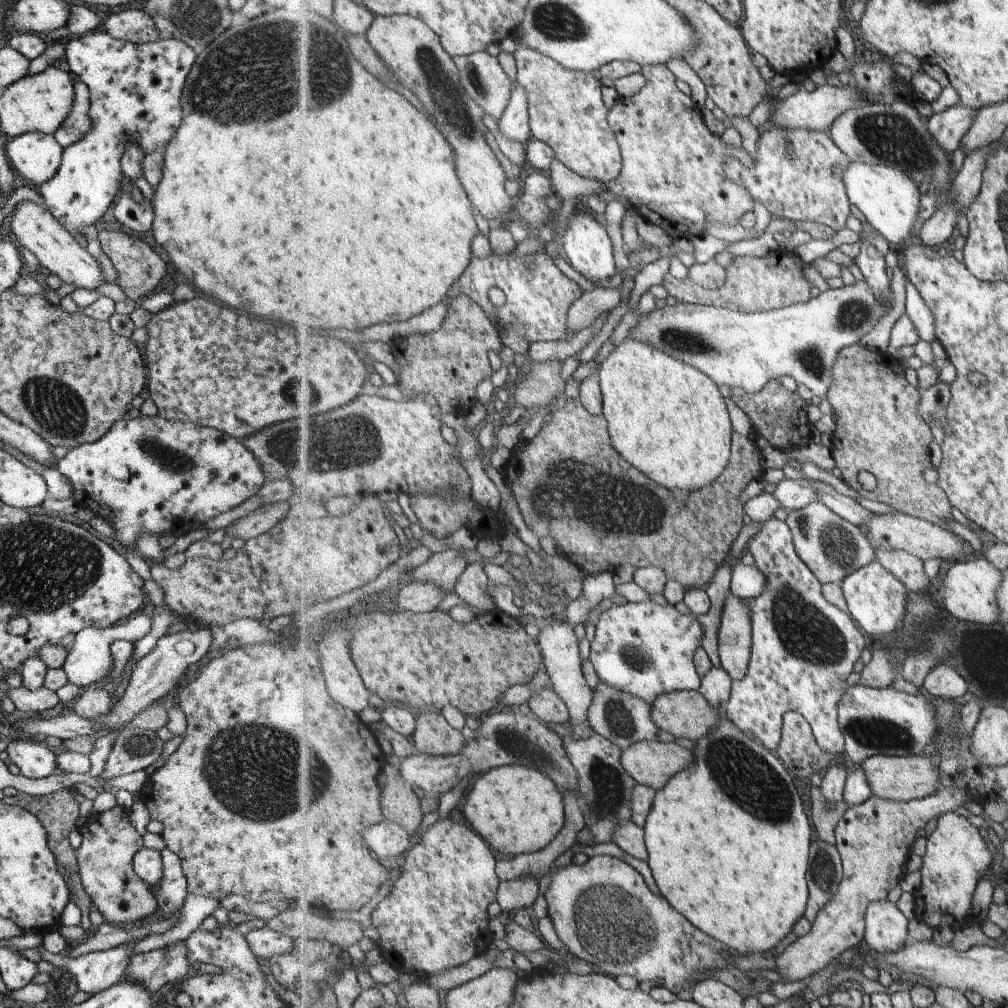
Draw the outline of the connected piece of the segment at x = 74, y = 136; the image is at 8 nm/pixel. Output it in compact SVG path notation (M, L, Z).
M75 77L72 79L72 87L71 110L53 133L61 148L69 146L79 140L87 131L90 131L88 88Z

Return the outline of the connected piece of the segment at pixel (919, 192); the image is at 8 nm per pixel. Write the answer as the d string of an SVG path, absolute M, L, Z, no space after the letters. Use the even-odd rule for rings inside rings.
M853 161L845 171L844 183L852 204L864 215L868 224L889 242L908 242L912 239L912 233L916 234L925 191L909 173L887 165Z

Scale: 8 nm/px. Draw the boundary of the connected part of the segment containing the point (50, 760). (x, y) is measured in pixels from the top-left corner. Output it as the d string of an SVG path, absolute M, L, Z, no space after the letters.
M15 739L6 744L3 754L7 762L17 766L24 777L40 779L57 772L54 754L45 743Z

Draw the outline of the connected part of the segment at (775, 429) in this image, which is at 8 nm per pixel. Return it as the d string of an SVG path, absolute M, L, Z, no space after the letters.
M773 379L761 392L749 394L742 388L731 388L731 400L745 412L753 423L755 436L765 438L770 445L789 453L811 444L811 427L807 421L807 402L796 391L787 390L779 379Z

